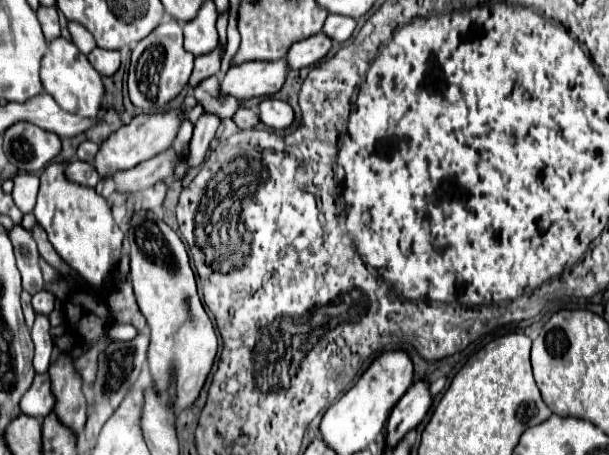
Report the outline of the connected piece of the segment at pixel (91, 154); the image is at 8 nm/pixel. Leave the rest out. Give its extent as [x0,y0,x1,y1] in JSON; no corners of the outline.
[78,141,100,163]

